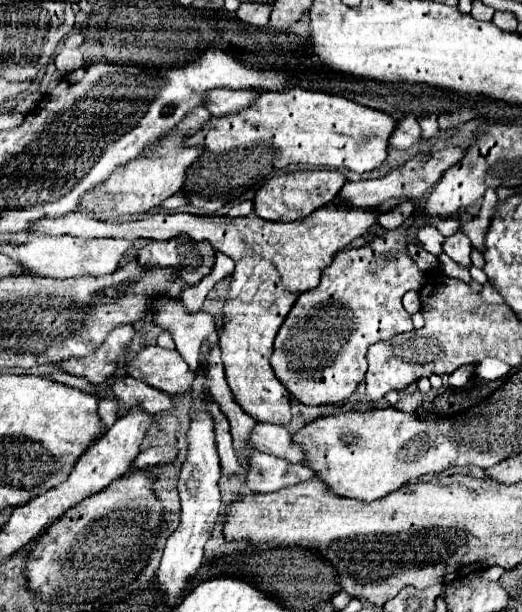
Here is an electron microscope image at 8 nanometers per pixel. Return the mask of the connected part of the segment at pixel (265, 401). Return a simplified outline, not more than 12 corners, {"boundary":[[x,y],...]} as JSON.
{"boundary":[[381,209],[299,221],[159,213],[39,219],[81,239],[189,237],[235,259],[219,345],[235,401],[291,419],[273,339],[301,293]]}

